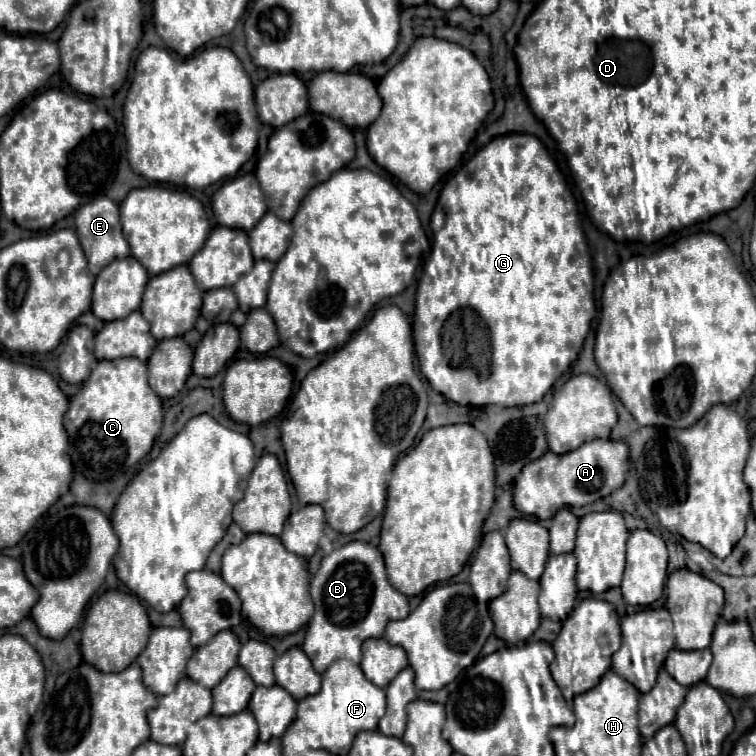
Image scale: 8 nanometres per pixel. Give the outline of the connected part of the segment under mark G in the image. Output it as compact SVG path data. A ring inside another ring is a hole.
M510 133L510 135L494 137L460 171L456 171L446 181L444 189L440 191L436 209L432 213L430 227L432 227L432 233L434 233L434 245L432 245L430 259L426 261L422 277L418 281L416 313L414 313L412 322L415 353L416 357L418 357L418 365L420 365L422 375L428 379L428 383L434 387L434 391L446 395L450 401L460 403L460 405L500 405L500 407L516 407L518 405L518 407L522 407L522 405L542 401L546 391L556 383L556 379L570 367L572 361L576 361L576 357L578 357L578 353L582 349L582 343L586 339L586 333L590 329L590 321L596 315L595 302L592 301L592 287L594 287L594 283L592 283L594 281L592 279L592 257L590 257L584 233L580 229L576 203L574 203L572 191L566 187L562 173L558 171L554 159L550 157L550 153L542 145L542 141L538 137L526 135L526 133ZM458 307L470 307L470 309L478 311L478 315L488 323L490 339L492 339L492 345L494 345L492 347L492 371L490 371L488 377L480 377L474 369L450 367L446 363L444 355L442 355L440 331L442 331L442 325L444 325L446 317Z

